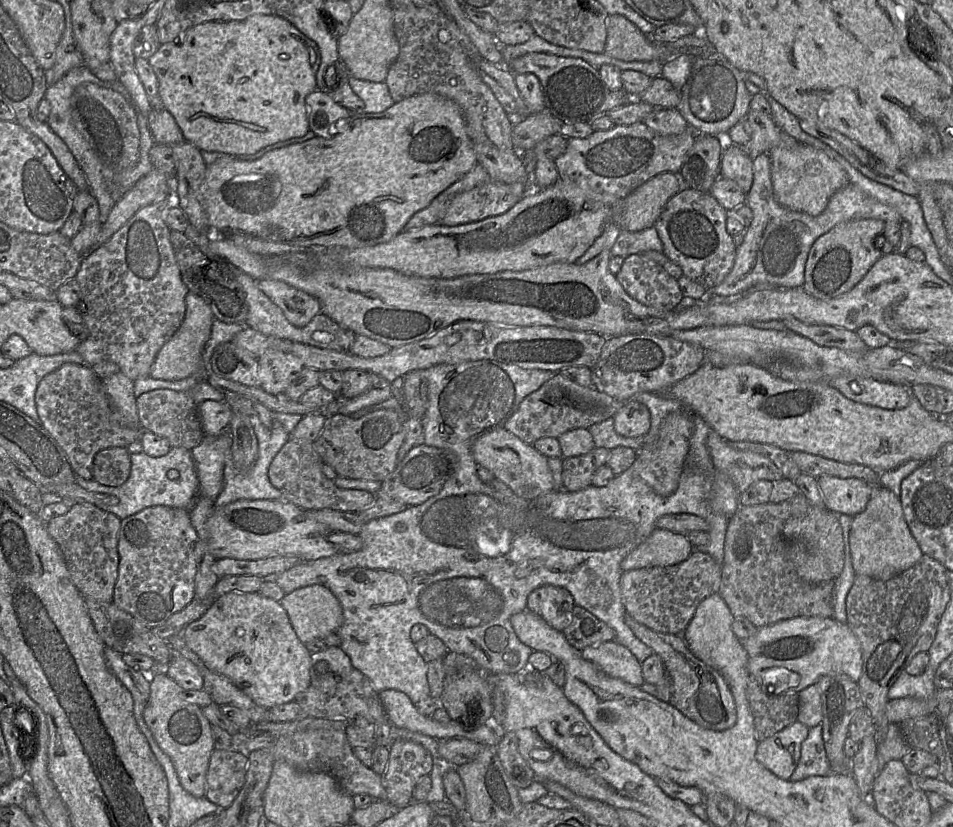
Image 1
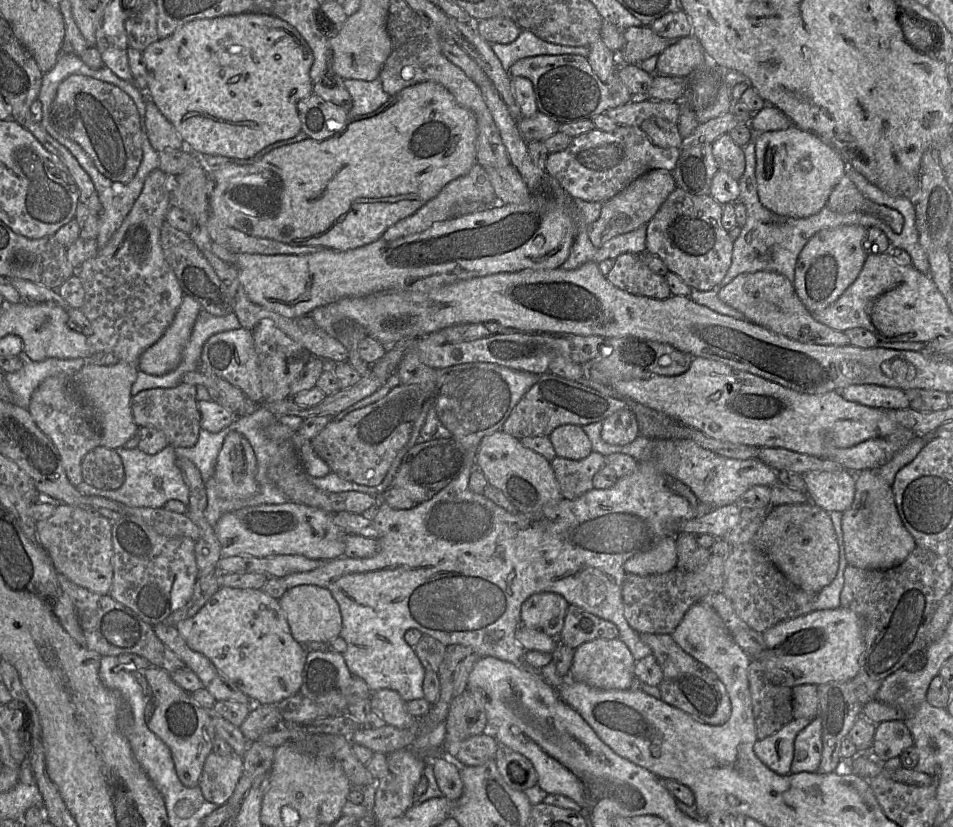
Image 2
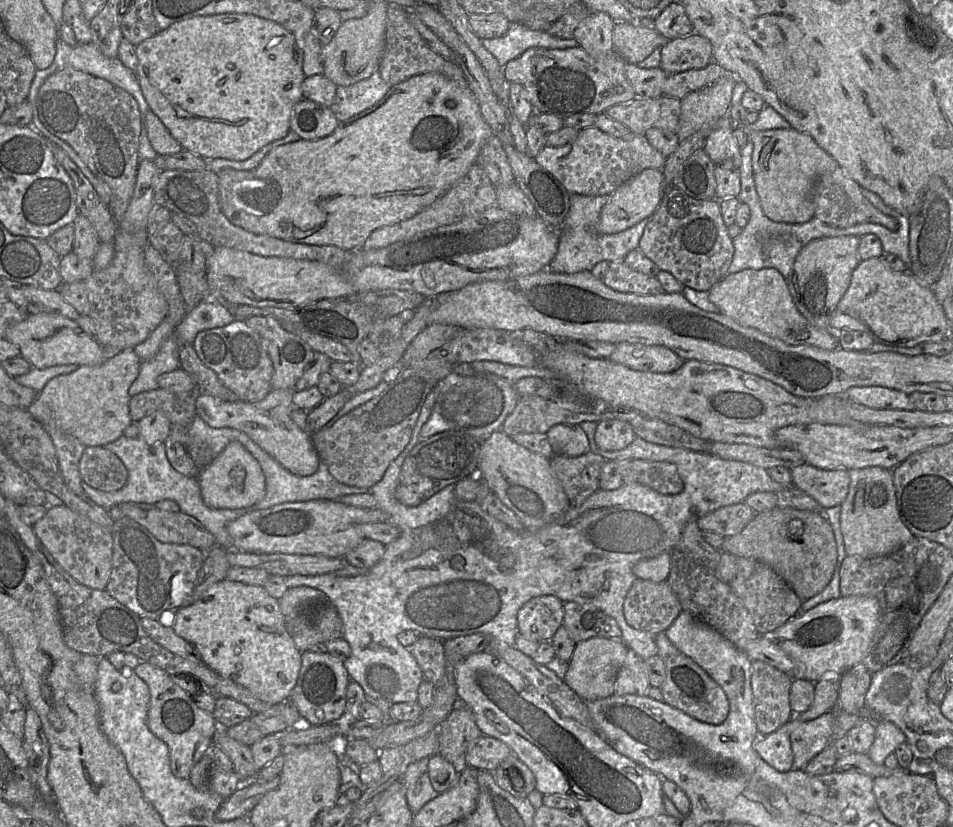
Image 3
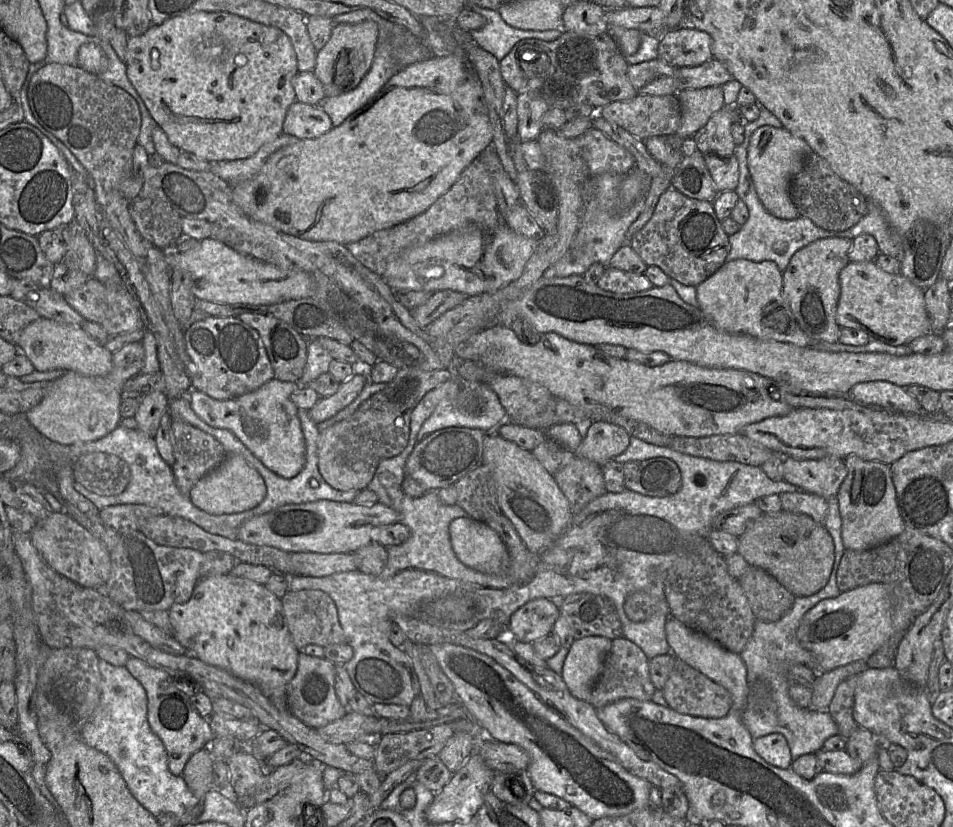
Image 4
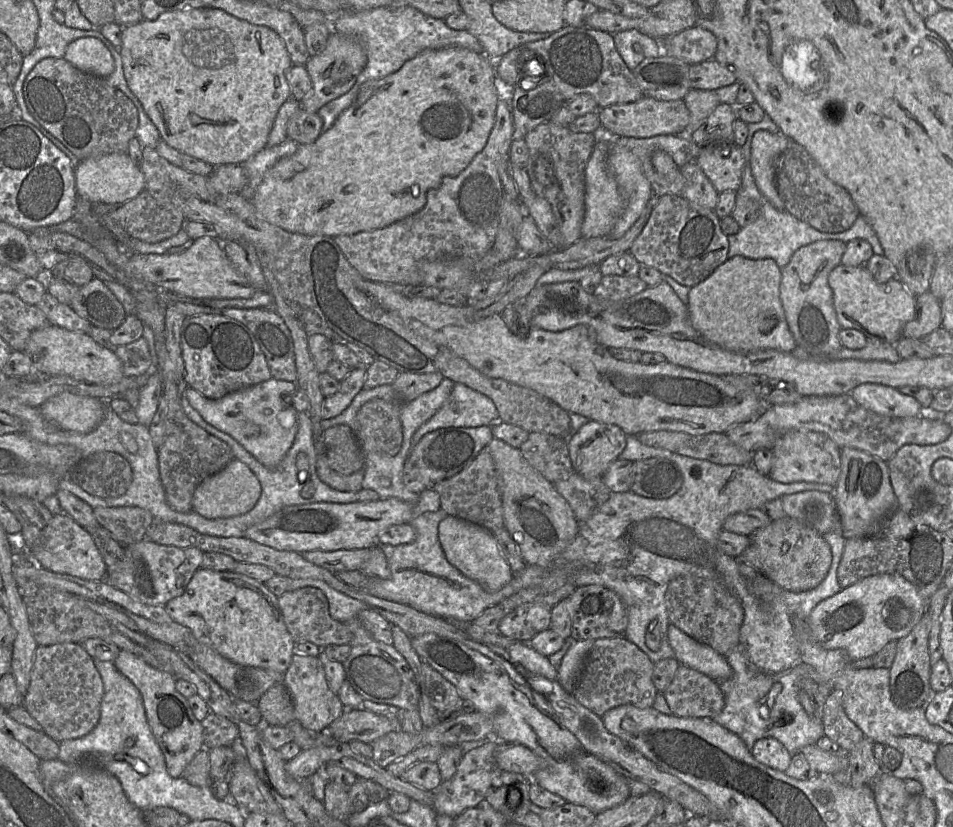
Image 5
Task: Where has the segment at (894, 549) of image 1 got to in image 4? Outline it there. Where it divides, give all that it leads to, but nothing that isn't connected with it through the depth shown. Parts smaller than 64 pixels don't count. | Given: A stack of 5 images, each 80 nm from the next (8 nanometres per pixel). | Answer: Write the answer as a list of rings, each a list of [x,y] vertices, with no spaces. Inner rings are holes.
[[[856,455],[844,459],[847,476],[836,495],[842,519],[842,541],[845,549],[863,551],[882,545],[900,535],[906,525],[896,500],[890,466],[866,461]]]

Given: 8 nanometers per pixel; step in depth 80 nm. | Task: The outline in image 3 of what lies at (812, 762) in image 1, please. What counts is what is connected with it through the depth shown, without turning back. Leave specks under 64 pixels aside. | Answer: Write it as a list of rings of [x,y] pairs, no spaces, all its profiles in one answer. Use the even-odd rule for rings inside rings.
[[[830,711],[810,721],[791,719],[790,741],[793,750],[793,770],[804,770],[808,762],[834,740],[835,714]]]

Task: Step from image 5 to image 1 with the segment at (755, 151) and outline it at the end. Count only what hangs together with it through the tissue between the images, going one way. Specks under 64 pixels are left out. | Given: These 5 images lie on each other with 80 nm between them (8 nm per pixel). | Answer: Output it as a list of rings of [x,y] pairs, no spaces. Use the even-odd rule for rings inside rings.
[[[788,134],[782,135],[779,145],[768,154],[774,197],[791,210],[818,215],[826,208],[831,196],[850,183],[844,168],[824,150],[803,144]]]

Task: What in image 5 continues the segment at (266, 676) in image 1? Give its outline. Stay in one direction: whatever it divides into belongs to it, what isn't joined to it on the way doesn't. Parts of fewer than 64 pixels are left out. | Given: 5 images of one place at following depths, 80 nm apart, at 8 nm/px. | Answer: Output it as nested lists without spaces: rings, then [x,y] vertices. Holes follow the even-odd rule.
[[[199,568],[184,593],[168,601],[165,609],[172,620],[188,628],[200,643],[239,665],[268,669],[283,676],[296,652],[296,643],[284,623],[278,598],[264,583],[234,571]]]

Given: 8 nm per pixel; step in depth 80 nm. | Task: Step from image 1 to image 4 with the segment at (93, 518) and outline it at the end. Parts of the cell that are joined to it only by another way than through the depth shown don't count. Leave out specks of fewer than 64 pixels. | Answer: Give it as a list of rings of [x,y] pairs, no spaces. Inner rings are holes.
[[[65,511],[51,512],[44,520],[37,521],[30,536],[38,553],[58,574],[92,589],[103,586],[108,581],[111,569],[110,551]]]

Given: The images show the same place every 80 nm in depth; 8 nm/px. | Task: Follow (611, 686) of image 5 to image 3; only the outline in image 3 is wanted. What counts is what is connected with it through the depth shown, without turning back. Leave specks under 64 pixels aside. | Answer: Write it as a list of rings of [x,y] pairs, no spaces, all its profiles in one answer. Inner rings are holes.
[[[628,649],[626,659],[616,676],[613,695],[649,696],[650,688],[645,660]]]

